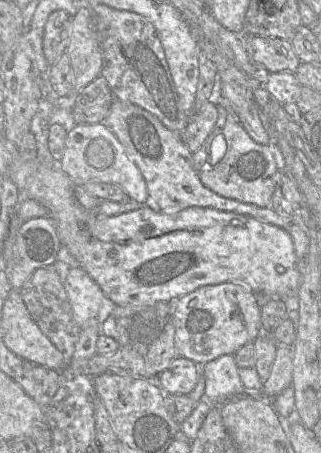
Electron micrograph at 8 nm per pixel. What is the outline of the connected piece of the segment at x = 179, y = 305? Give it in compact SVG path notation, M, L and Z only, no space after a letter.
M235 282L206 285L183 295L174 302L171 316L175 326L175 346L178 356L186 357L196 364L205 364L225 354L234 355L243 345L254 342L263 333L260 309L255 293Z

